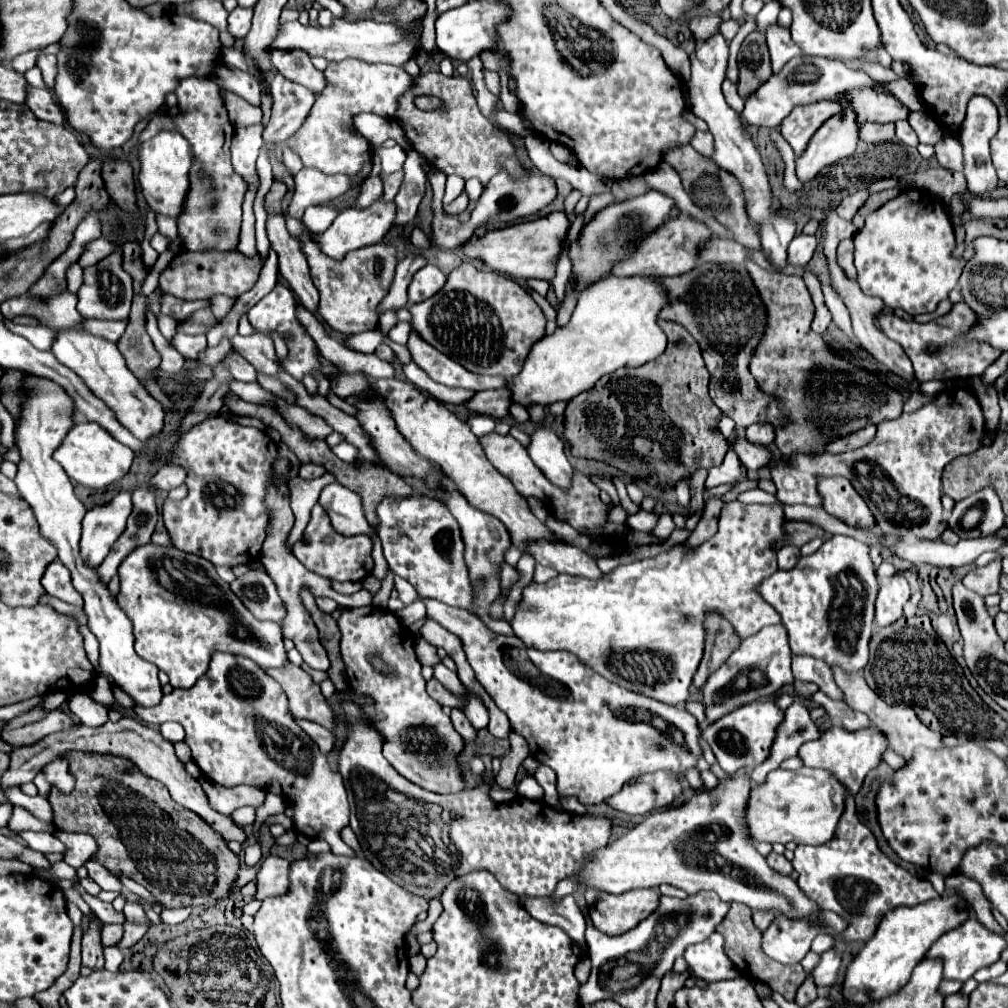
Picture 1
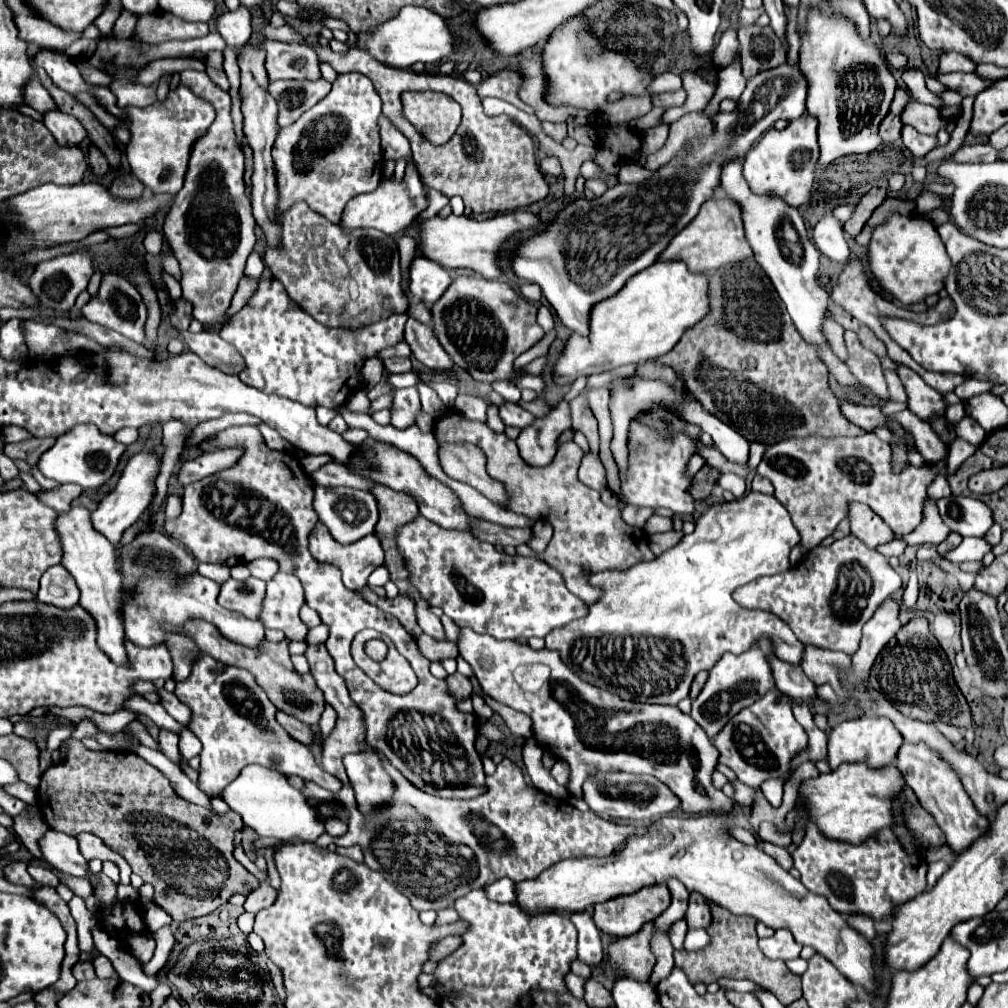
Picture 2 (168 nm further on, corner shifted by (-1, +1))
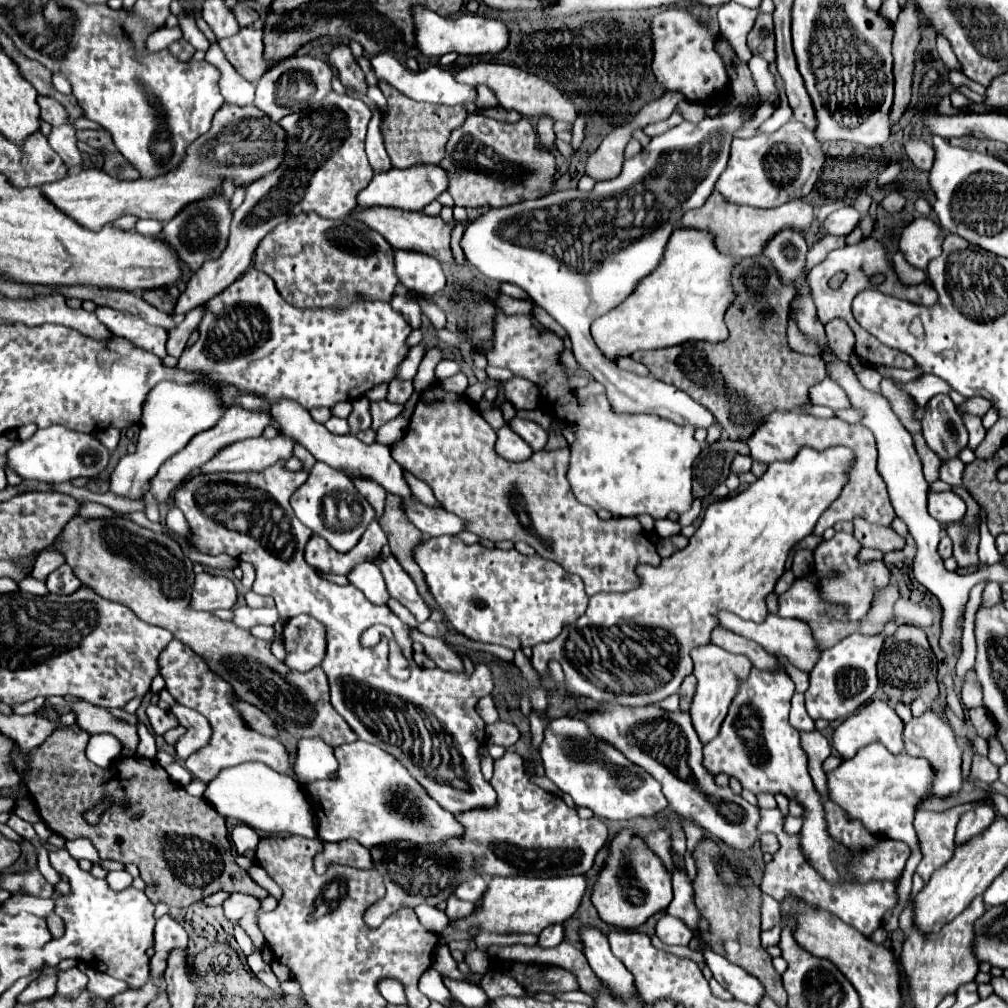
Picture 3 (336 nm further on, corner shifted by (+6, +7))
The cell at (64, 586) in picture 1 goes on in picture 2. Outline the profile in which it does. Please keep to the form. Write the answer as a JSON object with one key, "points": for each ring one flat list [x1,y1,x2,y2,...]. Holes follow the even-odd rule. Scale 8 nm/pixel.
{"points":[[58,564,44,572,36,598,58,608,72,608,74,604,78,604,80,590,76,588,76,580,72,580,72,574,64,570,62,564]]}

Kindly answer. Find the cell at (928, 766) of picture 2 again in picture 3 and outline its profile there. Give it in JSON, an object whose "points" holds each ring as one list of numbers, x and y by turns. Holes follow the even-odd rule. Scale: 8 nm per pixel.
{"points":[[927,712,921,718,911,720,905,724,903,730,903,742,905,742,905,752,909,756,919,756,929,760,935,780,933,780,933,798,947,798,951,794,957,794,963,786,963,774,961,774,961,750,957,746,955,732,951,726,947,726,935,712]]}

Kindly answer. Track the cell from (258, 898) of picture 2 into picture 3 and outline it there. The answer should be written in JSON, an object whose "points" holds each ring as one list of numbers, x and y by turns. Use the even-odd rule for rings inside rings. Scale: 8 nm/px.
{"points":[[231,894,223,902,223,910,229,920,239,920,247,912,257,912,259,908,261,908,261,900,257,900,255,896,249,896,249,894]]}

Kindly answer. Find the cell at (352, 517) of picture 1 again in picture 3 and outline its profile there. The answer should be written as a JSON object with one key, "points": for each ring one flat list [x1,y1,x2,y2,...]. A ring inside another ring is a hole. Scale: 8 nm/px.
{"points":[[315,462,307,482,293,494,291,506,305,526,309,526,315,534,321,534,335,550,341,552,351,550,359,542,365,528,375,520,373,506,355,490,351,478,325,462]]}

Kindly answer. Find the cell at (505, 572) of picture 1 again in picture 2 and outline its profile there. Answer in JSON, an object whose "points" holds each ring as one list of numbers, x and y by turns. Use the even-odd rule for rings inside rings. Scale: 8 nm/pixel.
{"points":[[418,516,416,520,400,526,396,542,402,558,410,568,410,580,420,590,422,598,430,606,442,608,458,628,472,628,474,632,490,634,498,640,526,642,532,636,544,638,554,628,562,628,564,624,570,624,572,620,584,618,588,614,588,604,568,592,560,572,548,566,542,558,524,558,518,554,508,556,504,552,498,552,492,544,478,542,468,532,444,530,424,516]]}

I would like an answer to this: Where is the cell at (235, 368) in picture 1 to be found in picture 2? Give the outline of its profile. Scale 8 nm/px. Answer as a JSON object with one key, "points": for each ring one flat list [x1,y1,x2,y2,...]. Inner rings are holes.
{"points":[[180,332,180,338,184,340,186,348,198,354,206,364,212,364,214,368,220,368,222,372,234,372,238,374,240,368,244,368,242,356,232,348,228,342,224,342,218,334,192,334,192,332]]}

